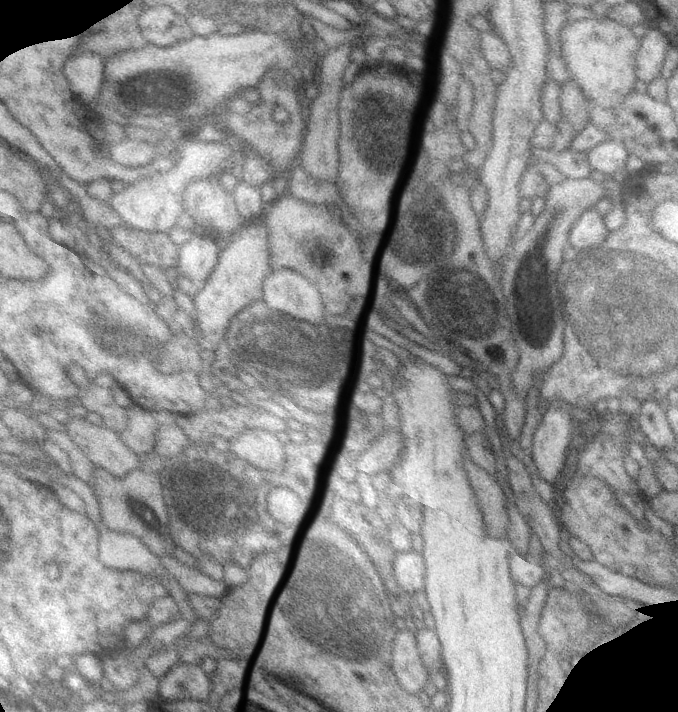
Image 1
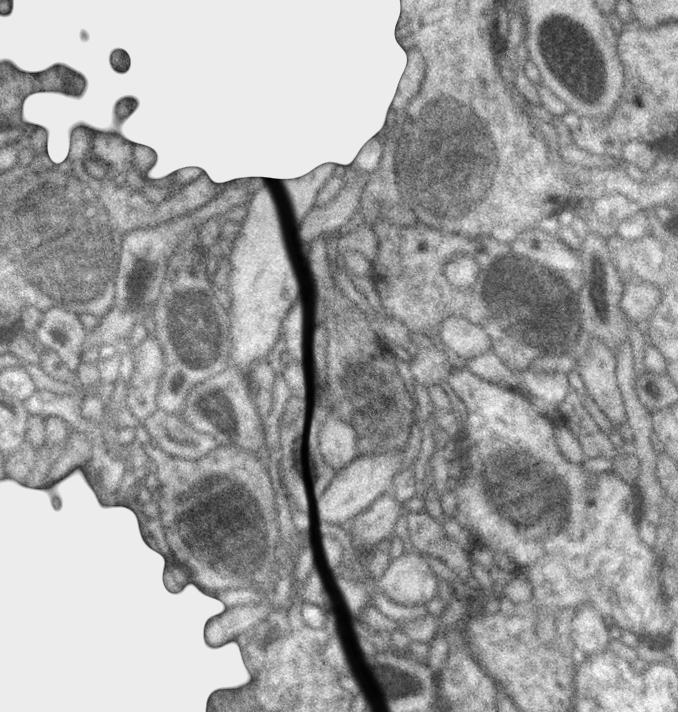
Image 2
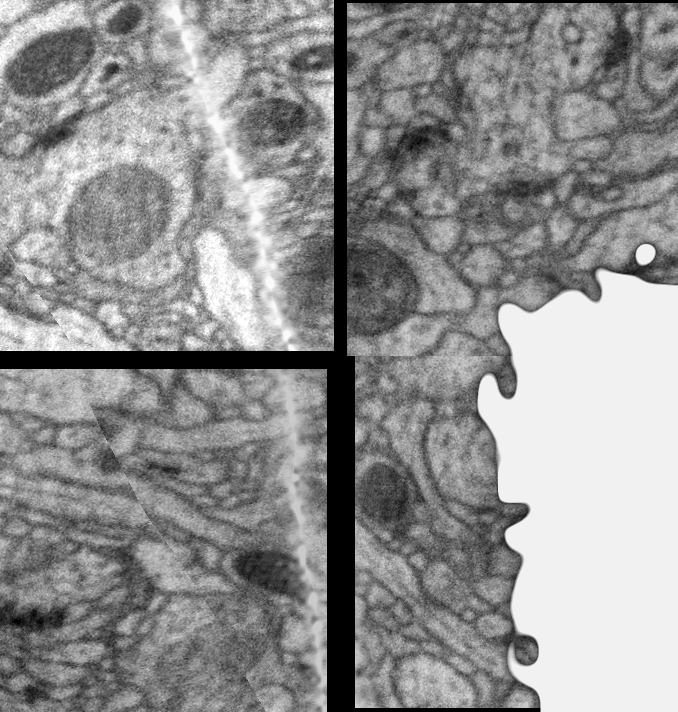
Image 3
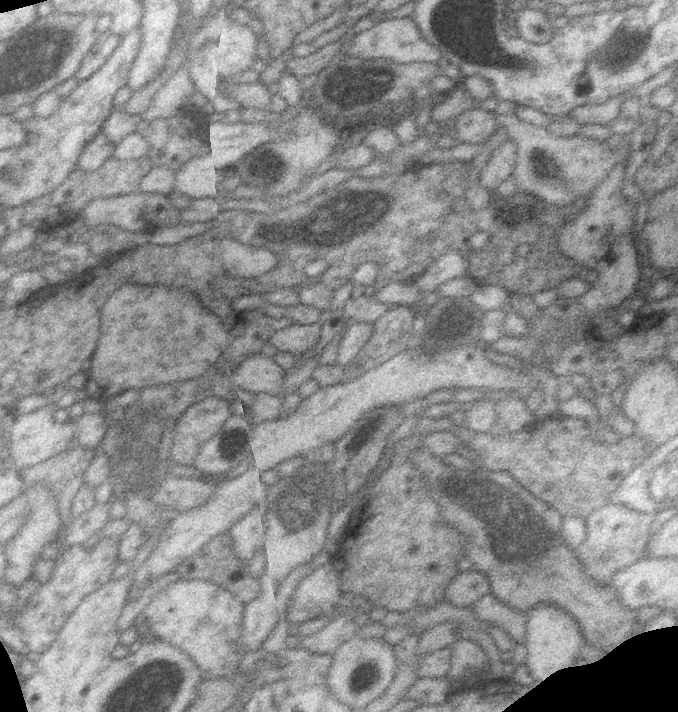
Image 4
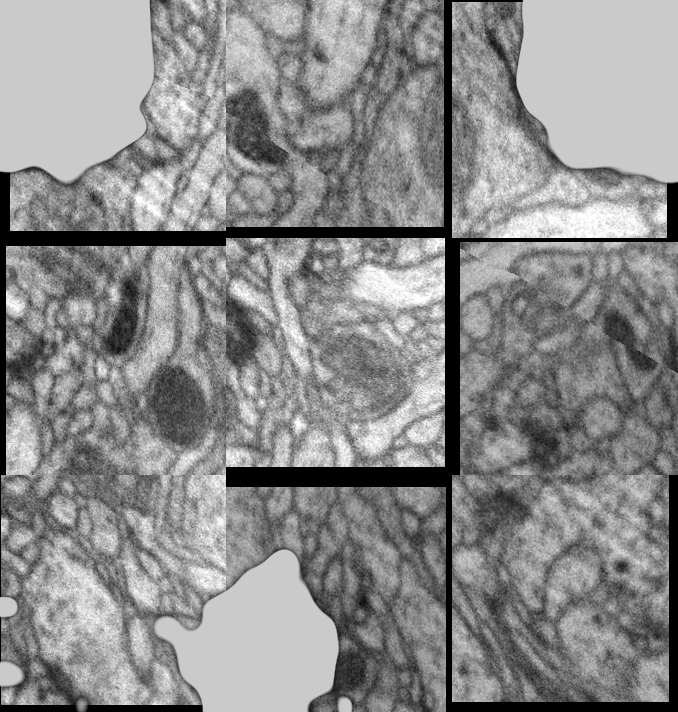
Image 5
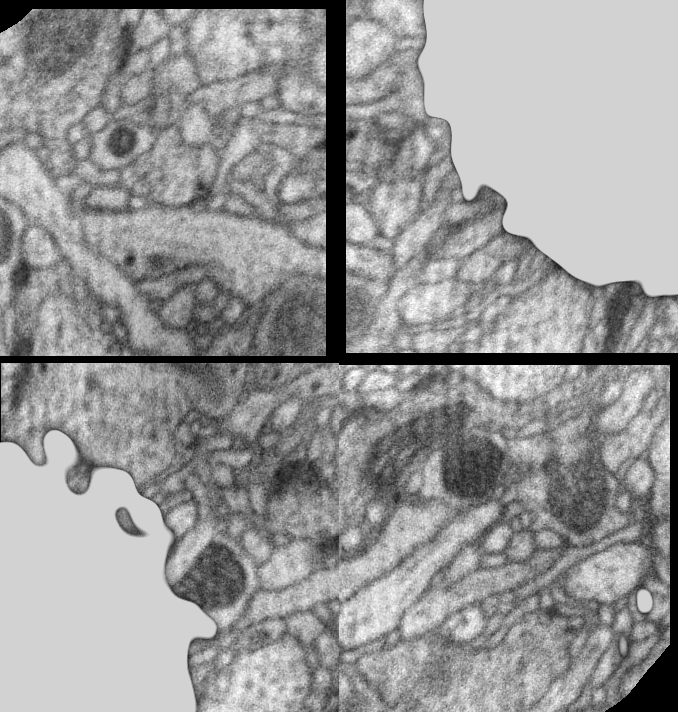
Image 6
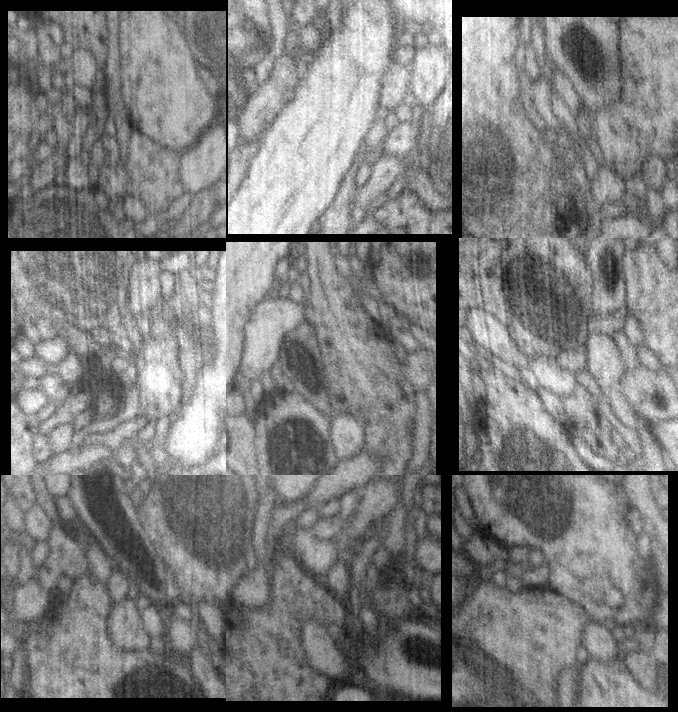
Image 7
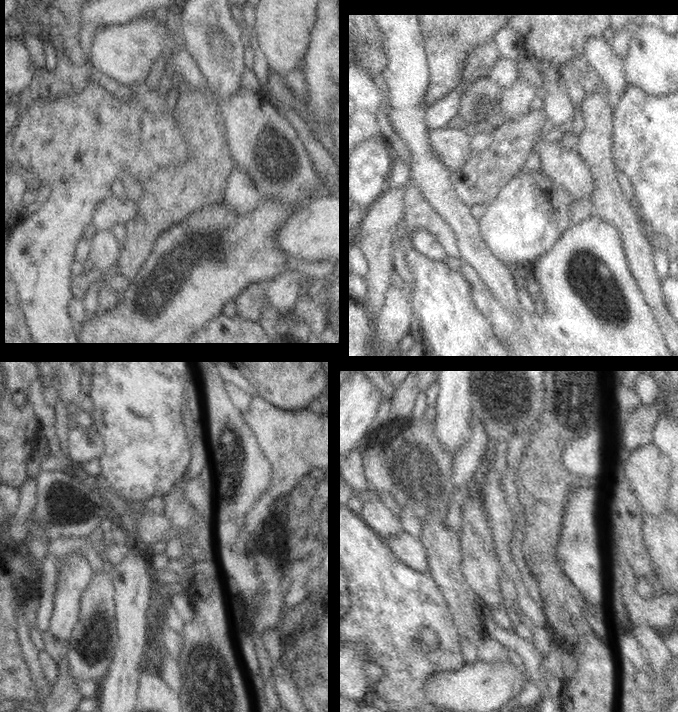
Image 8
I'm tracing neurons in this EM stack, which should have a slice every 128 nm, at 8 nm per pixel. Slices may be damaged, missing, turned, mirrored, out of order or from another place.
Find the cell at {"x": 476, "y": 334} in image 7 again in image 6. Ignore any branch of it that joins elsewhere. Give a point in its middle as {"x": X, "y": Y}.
{"x": 178, "y": 311}

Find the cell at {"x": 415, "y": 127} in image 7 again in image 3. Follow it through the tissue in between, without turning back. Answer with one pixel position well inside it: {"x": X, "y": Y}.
{"x": 110, "y": 314}

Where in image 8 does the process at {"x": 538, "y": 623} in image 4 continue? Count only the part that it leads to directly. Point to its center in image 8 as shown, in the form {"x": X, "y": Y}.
{"x": 323, "y": 229}

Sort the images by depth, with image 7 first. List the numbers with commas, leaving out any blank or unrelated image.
7, 2, 1, 3, 5, 6, 8, 4

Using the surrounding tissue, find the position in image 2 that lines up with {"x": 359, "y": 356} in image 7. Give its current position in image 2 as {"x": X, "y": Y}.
{"x": 359, "y": 375}

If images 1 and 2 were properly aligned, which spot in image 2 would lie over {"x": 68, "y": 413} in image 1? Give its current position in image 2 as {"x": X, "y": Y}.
{"x": 621, "y": 446}

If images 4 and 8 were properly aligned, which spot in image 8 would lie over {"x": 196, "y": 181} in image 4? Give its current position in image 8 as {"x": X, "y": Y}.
{"x": 454, "y": 455}

